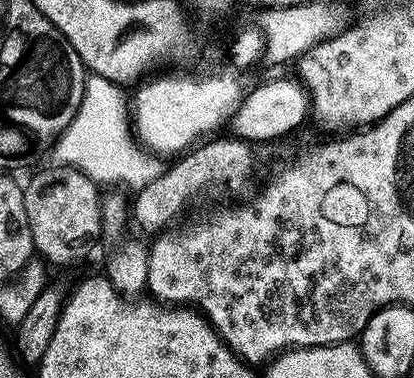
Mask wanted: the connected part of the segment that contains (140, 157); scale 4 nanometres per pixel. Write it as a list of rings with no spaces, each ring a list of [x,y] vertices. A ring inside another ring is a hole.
[[[92,75],[86,80],[84,103],[76,119],[55,142],[55,161],[59,166],[78,169],[100,187],[120,185],[132,193],[139,193],[160,179],[167,171],[167,164],[159,156],[148,152],[134,136],[129,104],[119,86]]]

